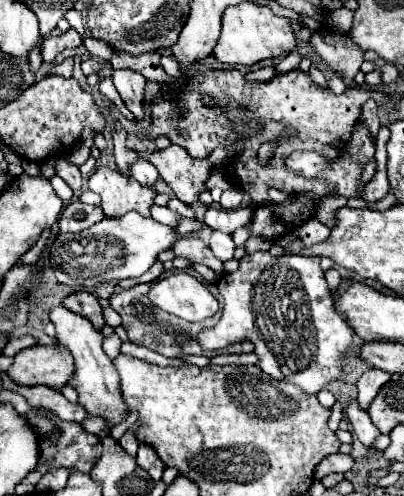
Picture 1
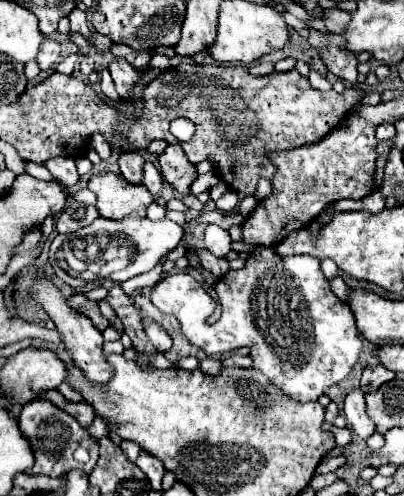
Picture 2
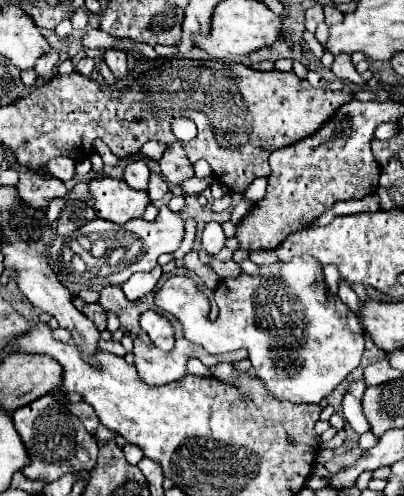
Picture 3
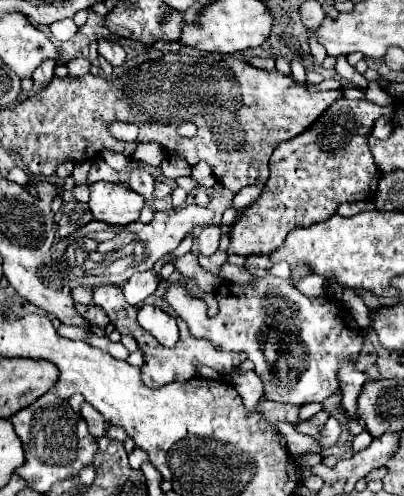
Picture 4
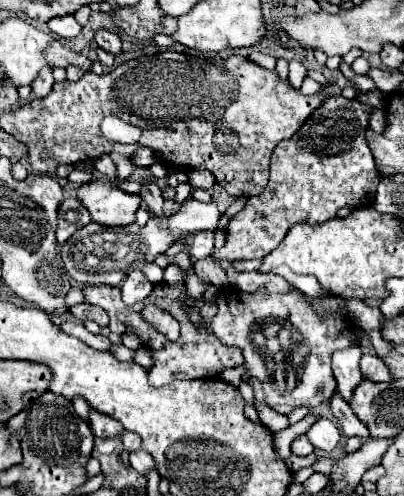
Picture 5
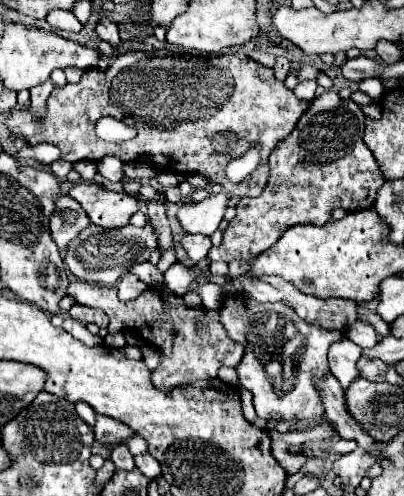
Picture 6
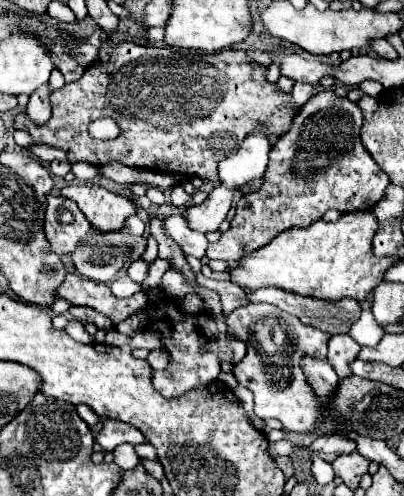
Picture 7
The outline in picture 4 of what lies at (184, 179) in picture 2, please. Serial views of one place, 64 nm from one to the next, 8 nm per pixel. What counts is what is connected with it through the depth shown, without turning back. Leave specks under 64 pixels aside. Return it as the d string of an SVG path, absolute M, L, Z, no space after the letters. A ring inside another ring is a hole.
M172 154L162 160L160 170L170 180L176 180L180 176L190 176L190 172L192 172L190 164L184 164L184 160L180 160L180 156L172 156Z

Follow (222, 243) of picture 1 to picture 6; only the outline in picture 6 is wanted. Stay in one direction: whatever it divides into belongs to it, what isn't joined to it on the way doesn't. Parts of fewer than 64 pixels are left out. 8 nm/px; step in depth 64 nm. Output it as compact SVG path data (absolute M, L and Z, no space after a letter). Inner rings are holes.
M184 234L182 236L182 246L188 252L188 256L198 262L202 258L206 258L208 250L212 248L210 236L200 236L200 234Z

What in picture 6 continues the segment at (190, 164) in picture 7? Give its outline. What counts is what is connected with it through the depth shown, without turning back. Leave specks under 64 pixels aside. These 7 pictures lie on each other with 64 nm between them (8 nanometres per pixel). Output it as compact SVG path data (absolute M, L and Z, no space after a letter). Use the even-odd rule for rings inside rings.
M126 52L126 54L114 56L110 68L106 68L106 70L96 70L96 68L94 68L94 70L86 70L78 84L66 84L66 86L62 86L62 88L54 88L52 94L50 94L50 98L48 98L48 102L46 102L46 114L44 114L44 116L38 118L38 116L34 116L32 112L28 112L28 108L12 110L10 118L6 118L6 126L8 126L8 130L10 130L12 134L22 136L30 146L44 144L44 142L46 142L46 144L58 146L60 152L62 152L62 160L66 160L66 162L70 162L70 164L80 162L80 160L94 160L94 162L98 162L98 160L102 160L104 156L116 156L116 158L120 158L122 162L136 162L136 160L142 160L142 162L148 162L148 164L152 164L152 166L162 168L164 172L180 172L180 174L196 174L196 172L198 172L198 174L204 174L204 176L210 178L212 182L224 186L224 190L226 190L230 196L244 198L244 196L258 196L258 194L264 190L264 184L268 182L268 172L252 172L252 176L248 176L248 180L236 184L236 182L230 182L228 176L224 174L224 164L228 164L228 160L234 160L236 156L244 156L244 152L248 152L248 148L250 148L252 144L260 144L260 150L262 150L262 156L264 156L264 164L262 164L262 166L266 166L272 148L274 148L280 140L284 140L286 136L292 134L292 128L296 126L296 120L300 120L300 116L302 116L306 110L308 110L308 102L296 98L296 94L294 94L292 90L288 90L288 88L284 86L284 82L280 82L280 80L274 78L274 72L272 72L270 68L266 68L266 66L262 66L262 64L254 62L254 60L250 60L250 58L244 56L244 54L196 54L196 52L190 52L190 54L178 54L178 56L174 56L172 52ZM102 116L112 116L112 118L116 118L116 120L122 120L122 122L126 122L126 124L130 124L130 126L134 126L134 128L138 130L136 140L134 140L134 142L118 142L118 144L116 144L116 142L104 142L104 140L100 140L100 138L96 136L96 132L94 132L94 126L96 126L96 120L102 118Z

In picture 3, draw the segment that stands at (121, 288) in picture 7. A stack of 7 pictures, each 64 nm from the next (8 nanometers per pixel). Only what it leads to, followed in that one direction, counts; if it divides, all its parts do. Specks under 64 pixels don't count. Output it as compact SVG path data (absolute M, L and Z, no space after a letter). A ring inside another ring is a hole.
M156 266L150 272L138 272L138 274L130 276L128 282L122 284L122 290L124 290L124 294L126 294L128 300L136 300L142 294L152 292L154 286L156 286L156 282L160 280L160 276L162 276L162 268L160 266Z

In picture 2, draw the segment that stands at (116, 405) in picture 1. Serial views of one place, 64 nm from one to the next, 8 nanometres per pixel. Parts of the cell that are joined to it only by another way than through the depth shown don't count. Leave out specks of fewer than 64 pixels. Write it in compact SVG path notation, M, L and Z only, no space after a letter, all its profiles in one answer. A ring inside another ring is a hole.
M40 280L32 288L32 298L36 302L40 302L42 308L46 310L46 314L52 318L52 322L56 322L56 330L60 332L60 340L62 340L64 348L70 352L74 364L84 372L86 380L92 380L92 384L108 384L108 380L112 378L112 366L106 362L106 358L102 354L102 342L104 340L102 340L102 334L94 328L92 320L86 318L84 314L72 310L66 304L66 298L62 298L58 288L50 280Z

